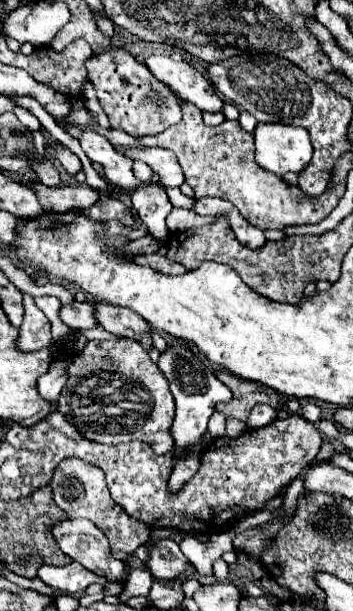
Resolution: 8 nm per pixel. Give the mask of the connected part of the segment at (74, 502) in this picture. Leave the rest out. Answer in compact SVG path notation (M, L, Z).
M65 459L55 469L55 475L51 479L53 487L53 499L55 503L65 511L67 517L85 517L91 519L109 539L111 553L115 559L125 561L139 545L143 545L149 539L149 525L143 525L141 521L129 517L109 495L109 489L105 485L105 475L95 465L89 465L81 459Z

